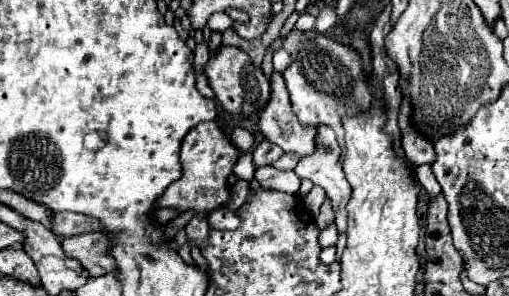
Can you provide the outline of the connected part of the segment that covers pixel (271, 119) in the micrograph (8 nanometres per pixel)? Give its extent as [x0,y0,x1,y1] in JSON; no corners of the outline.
[259,72,317,158]

